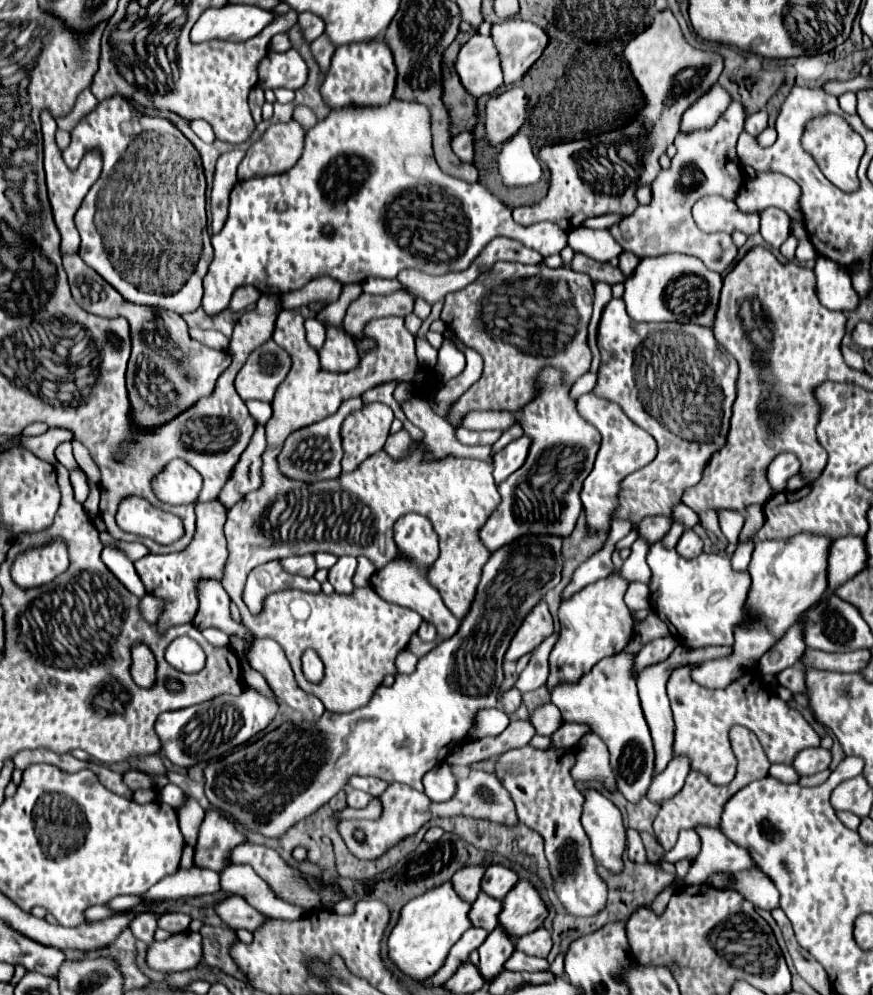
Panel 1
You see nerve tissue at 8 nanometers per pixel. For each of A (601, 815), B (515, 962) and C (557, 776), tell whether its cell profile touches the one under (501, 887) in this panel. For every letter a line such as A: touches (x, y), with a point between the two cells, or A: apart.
A: apart
B: apart
C: apart

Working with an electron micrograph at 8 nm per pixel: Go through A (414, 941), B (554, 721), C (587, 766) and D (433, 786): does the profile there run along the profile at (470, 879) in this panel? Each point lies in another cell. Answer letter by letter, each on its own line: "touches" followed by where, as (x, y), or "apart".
A: touches (459, 893)
B: apart
C: apart
D: apart

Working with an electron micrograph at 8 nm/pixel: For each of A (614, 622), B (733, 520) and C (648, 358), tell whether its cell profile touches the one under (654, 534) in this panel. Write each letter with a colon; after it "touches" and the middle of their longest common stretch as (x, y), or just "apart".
A: apart
B: apart
C: touches (654, 515)

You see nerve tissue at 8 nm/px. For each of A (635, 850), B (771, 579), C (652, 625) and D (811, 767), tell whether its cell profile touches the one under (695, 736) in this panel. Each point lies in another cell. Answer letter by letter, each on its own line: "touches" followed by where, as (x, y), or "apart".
A: apart
B: touches (716, 688)
C: apart
D: touches (801, 750)

